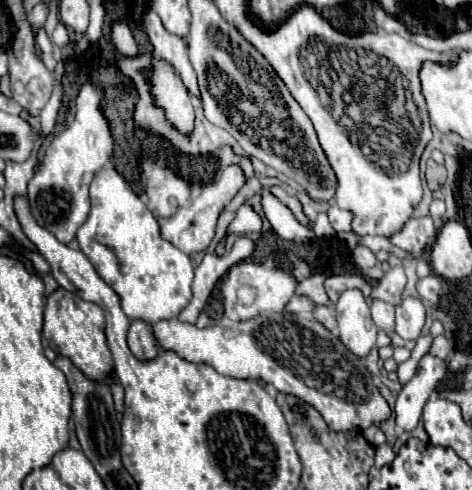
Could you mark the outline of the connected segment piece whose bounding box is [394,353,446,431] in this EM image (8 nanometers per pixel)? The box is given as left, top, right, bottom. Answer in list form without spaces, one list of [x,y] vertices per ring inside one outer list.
[[[426,353],[418,365],[420,371],[412,377],[412,381],[406,387],[402,387],[394,405],[396,425],[404,431],[416,429],[426,399],[434,393],[438,381],[446,373],[446,363],[438,357],[432,357],[430,353]]]

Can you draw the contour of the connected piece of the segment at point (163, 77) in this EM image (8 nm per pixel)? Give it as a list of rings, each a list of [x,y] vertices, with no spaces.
[[[154,57],[150,67],[142,75],[150,87],[154,103],[164,111],[170,125],[182,135],[192,135],[194,131],[192,101],[188,89],[184,87],[174,67],[168,61]]]

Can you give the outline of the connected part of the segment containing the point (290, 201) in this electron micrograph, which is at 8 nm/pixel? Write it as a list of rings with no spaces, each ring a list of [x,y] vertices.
[[[270,187],[272,189],[272,193],[280,199],[280,201],[284,201],[292,211],[294,211],[294,215],[298,217],[298,221],[300,223],[304,223],[304,225],[308,225],[308,219],[306,219],[306,215],[302,213],[302,207],[300,207],[300,203],[290,195],[290,193],[286,193],[284,189],[280,189],[280,187]]]

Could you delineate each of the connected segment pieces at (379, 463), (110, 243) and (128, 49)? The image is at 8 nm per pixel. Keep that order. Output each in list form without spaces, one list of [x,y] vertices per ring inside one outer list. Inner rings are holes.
[[[380,445],[380,447],[376,447],[376,467],[380,469],[380,467],[384,467],[384,465],[388,465],[388,463],[392,463],[392,459],[394,459],[396,455],[394,455],[394,451],[390,449],[390,445]]]
[[[106,163],[94,175],[94,181],[90,185],[90,201],[92,201],[92,211],[90,211],[86,223],[80,227],[80,231],[78,231],[80,235],[76,235],[76,239],[80,239],[80,249],[92,261],[98,275],[118,293],[122,311],[132,321],[144,319],[148,323],[156,323],[162,319],[176,319],[178,313],[192,299],[194,267],[192,267],[190,257],[160,237],[158,221],[146,209],[146,205],[140,201],[140,197],[130,189],[130,185],[124,181],[124,177],[114,169],[112,163]]]
[[[118,21],[118,51],[120,51],[120,55],[126,55],[126,57],[138,55],[138,47],[134,43],[132,31],[128,29],[128,25],[124,21]]]

